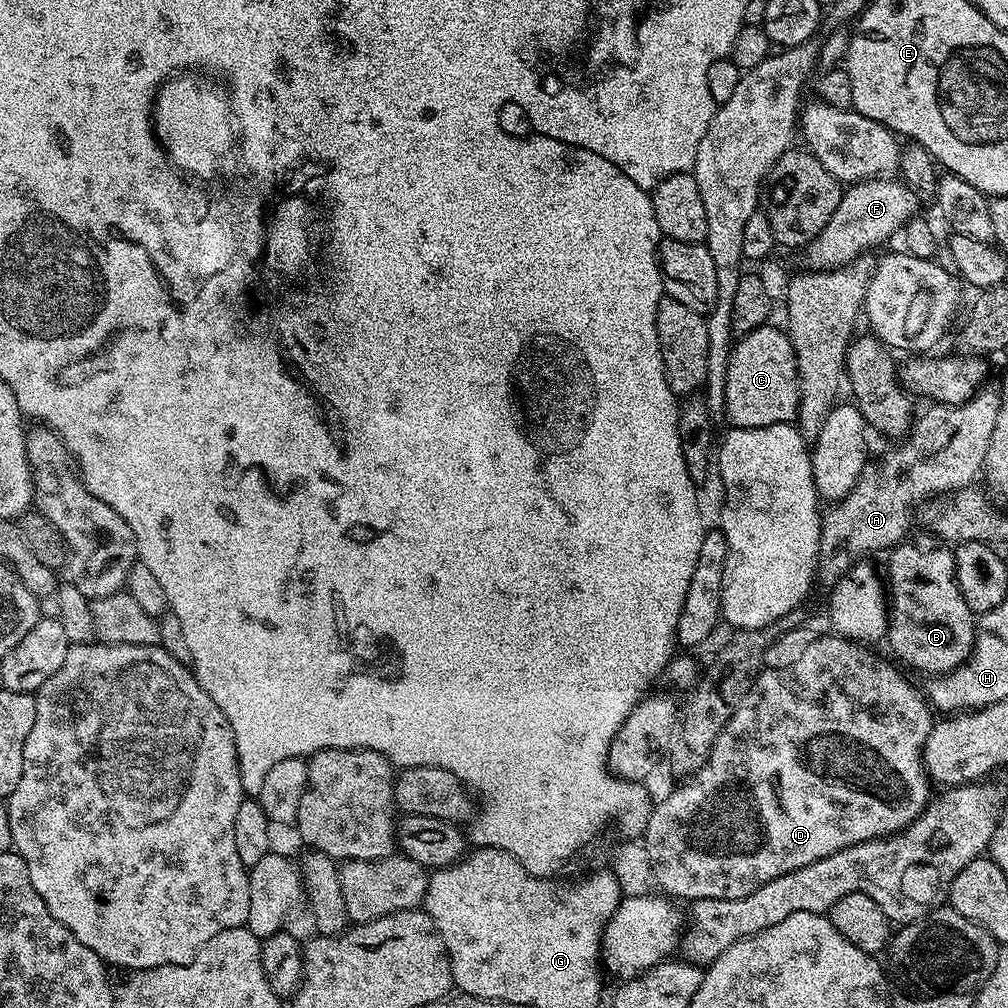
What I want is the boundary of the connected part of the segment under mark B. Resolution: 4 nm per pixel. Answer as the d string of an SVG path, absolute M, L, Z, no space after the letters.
M931 534L923 535L917 540L909 539L897 544L887 553L886 592L890 597L890 607L886 644L892 647L891 655L901 665L913 664L920 672L932 672L928 674L947 674L953 668L960 667L971 656L972 649L976 646L977 617L963 601L962 590L956 581L953 549Z

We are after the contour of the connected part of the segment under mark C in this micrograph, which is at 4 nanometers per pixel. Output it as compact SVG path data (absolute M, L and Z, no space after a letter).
M766 323L753 332L743 333L732 345L725 376L723 415L733 428L792 424L796 419L800 391L794 346L783 327L772 327L771 323Z

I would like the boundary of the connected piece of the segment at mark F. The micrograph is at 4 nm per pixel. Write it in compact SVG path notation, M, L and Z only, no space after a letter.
M877 178L862 180L843 189L838 210L826 222L826 226L809 244L802 249L803 267L808 270L827 270L842 268L859 259L867 250L874 248L883 240L899 233L904 225L917 215L918 197L903 179Z

